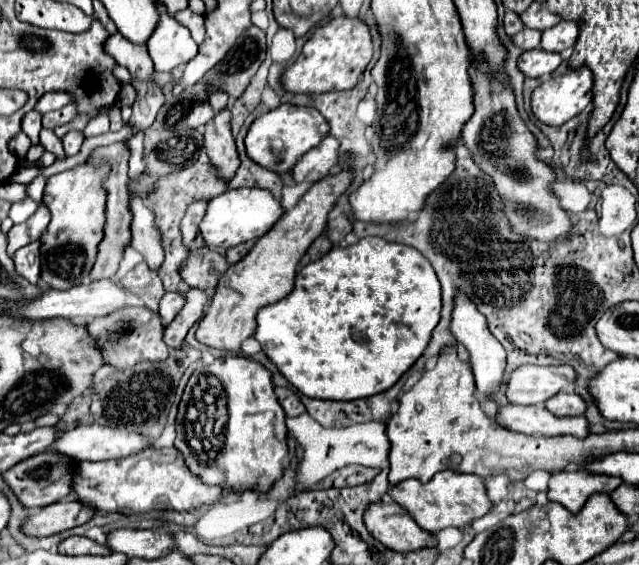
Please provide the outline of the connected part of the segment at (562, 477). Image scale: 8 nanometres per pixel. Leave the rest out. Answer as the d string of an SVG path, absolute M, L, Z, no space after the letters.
M559 471L551 475L549 481L549 499L561 503L571 513L577 513L589 495L593 493L611 493L623 483L621 477L595 475L587 471Z

